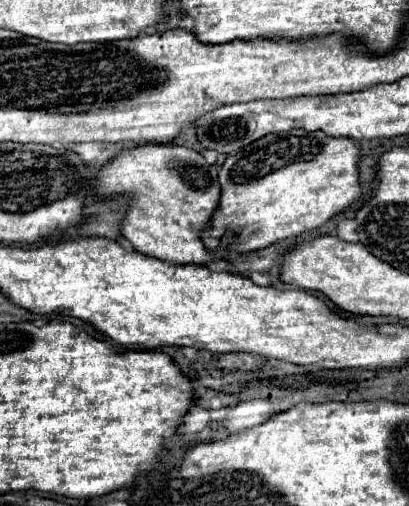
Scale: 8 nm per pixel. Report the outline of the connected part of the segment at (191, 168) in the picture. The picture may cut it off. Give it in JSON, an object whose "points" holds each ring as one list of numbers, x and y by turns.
{"points":[[147,143,125,149,99,169,93,187,97,199,113,195,129,197,127,212,121,221,121,235,143,255,167,263,203,265,209,257,225,259,231,241,235,241,231,235,225,235,217,251,207,251,199,239,219,203,221,187,217,181,217,167,207,165,205,157,189,147]]}

